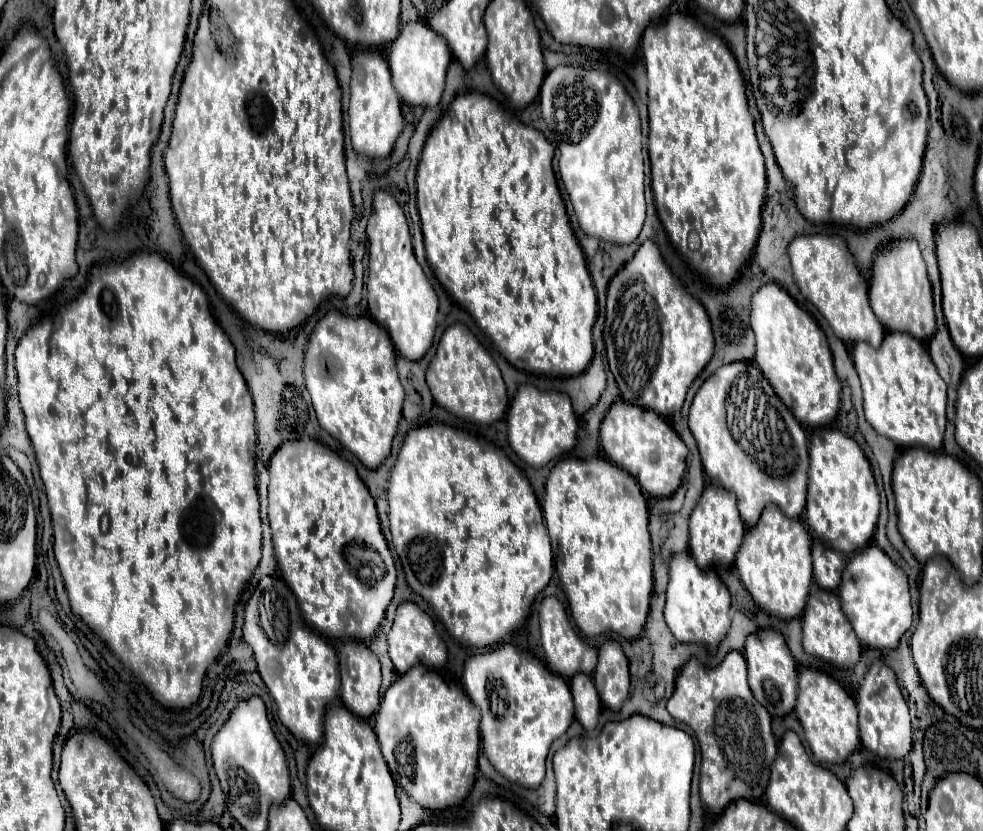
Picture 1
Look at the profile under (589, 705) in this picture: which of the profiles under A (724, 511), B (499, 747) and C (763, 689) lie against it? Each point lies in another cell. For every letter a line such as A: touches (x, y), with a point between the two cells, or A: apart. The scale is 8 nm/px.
A: apart
B: touches (572, 698)
C: apart

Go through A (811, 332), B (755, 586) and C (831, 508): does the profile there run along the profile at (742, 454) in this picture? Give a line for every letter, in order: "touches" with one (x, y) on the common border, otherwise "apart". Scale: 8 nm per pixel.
A: touches (779, 397)
B: touches (779, 510)
C: touches (807, 474)

